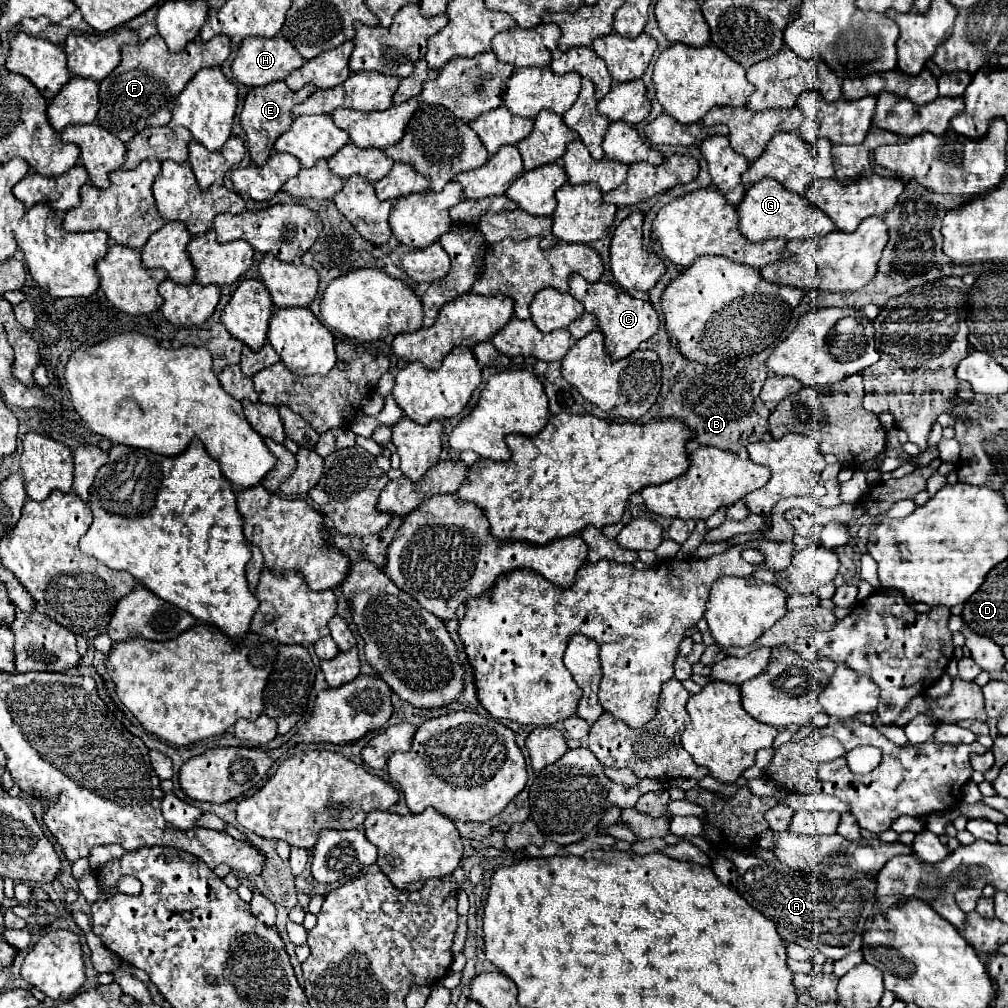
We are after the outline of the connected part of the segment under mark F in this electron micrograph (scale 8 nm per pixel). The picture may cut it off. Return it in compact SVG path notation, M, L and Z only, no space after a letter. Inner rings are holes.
M155 35L137 45L129 59L129 45L121 49L121 63L109 75L109 79L101 81L101 109L95 119L97 125L117 135L123 143L133 139L139 131L153 125L167 125L171 119L171 109L177 95L185 89L187 81L203 67L221 65L231 53L231 39L227 35L213 37L211 41L191 41L183 51L169 53L165 41Z

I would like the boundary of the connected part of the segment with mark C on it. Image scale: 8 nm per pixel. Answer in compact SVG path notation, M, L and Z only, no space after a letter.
M571 275L569 279L569 293L579 299L585 305L585 311L595 315L599 321L599 329L605 335L605 351L611 359L623 359L631 355L643 341L651 339L659 329L659 317L657 311L651 307L649 301L631 297L623 289L611 285L611 283L589 283L583 281L579 275Z

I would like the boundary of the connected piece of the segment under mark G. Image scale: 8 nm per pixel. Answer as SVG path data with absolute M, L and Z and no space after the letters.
M761 179L759 183L751 185L737 207L739 211L739 229L743 237L749 241L767 241L773 237L785 239L815 239L835 231L835 223L817 207L809 205L801 195L787 191L775 179Z

